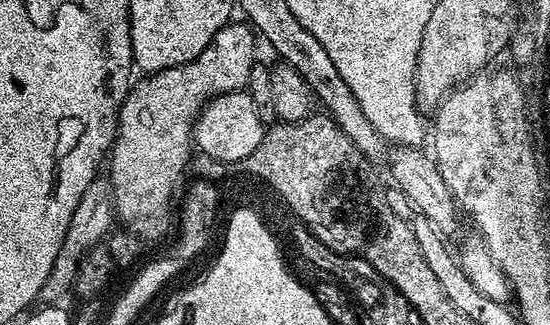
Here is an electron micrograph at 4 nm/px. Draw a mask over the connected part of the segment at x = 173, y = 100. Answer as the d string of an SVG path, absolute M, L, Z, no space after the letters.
M229 22L224 25L222 30L218 30L218 34L214 34L210 46L206 46L206 50L202 50L202 54L198 54L196 60L186 62L182 66L174 66L161 72L145 75L140 78L144 80L138 81L139 79L137 79L129 87L128 96L120 108L120 122L116 125L116 141L113 142L110 149L110 164L112 160L110 187L118 193L120 212L126 218L144 216L152 210L158 210L164 204L164 200L168 198L172 184L185 179L194 155L196 120L205 104L215 96L222 95L223 92L238 92L247 89L252 65L258 60L258 56L256 56L258 36L247 23L236 23Z

